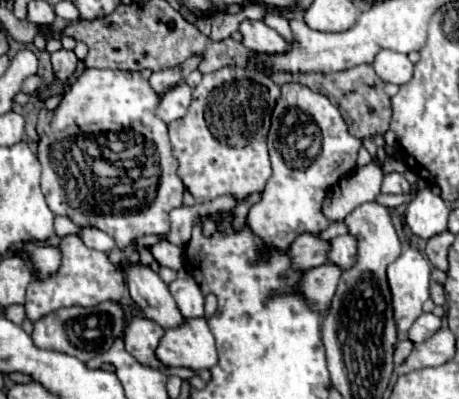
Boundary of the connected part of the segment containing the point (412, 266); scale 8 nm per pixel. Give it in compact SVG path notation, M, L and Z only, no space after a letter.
M406 248L388 266L394 318L402 334L422 314L422 304L430 296L430 272L430 262L416 248Z

